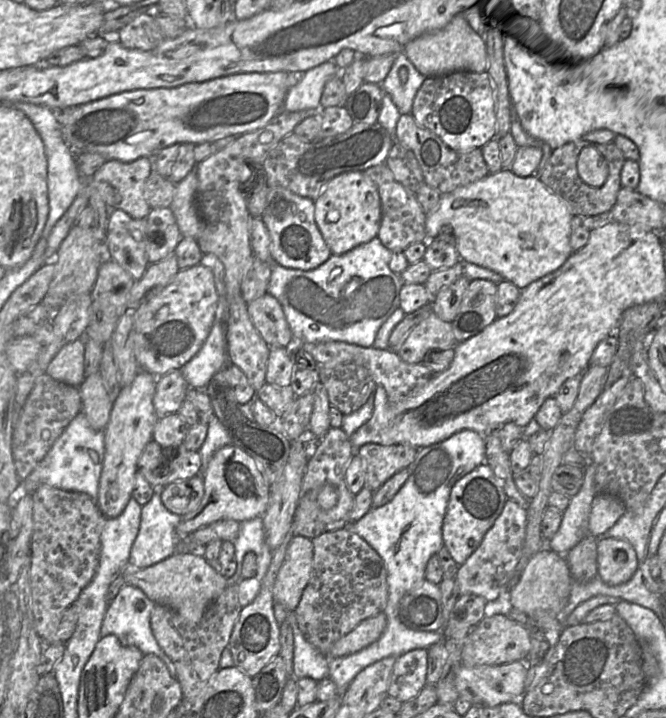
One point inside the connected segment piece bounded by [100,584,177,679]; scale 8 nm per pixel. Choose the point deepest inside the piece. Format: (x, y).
(128, 616)

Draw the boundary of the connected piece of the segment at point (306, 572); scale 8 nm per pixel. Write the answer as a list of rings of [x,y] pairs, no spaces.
[[[293,535],[273,588],[273,599],[287,611],[295,611],[307,586],[313,565],[311,539]]]

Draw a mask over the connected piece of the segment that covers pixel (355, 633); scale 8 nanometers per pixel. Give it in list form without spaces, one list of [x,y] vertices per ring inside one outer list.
[[[382,612],[360,622],[351,632],[333,644],[326,657],[329,659],[356,653],[377,641],[387,625]]]

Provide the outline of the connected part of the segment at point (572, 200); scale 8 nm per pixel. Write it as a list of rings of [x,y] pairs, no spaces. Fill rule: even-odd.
[[[578,139],[555,149],[548,159],[543,171],[536,171],[534,175],[554,194],[561,198],[570,209],[573,216],[596,217],[609,214],[614,206],[619,190],[621,189],[621,170],[626,159],[622,151],[614,144],[591,143]],[[593,146],[605,158],[609,174],[605,183],[599,187],[591,187],[584,183],[577,170],[577,160],[584,147]]]

